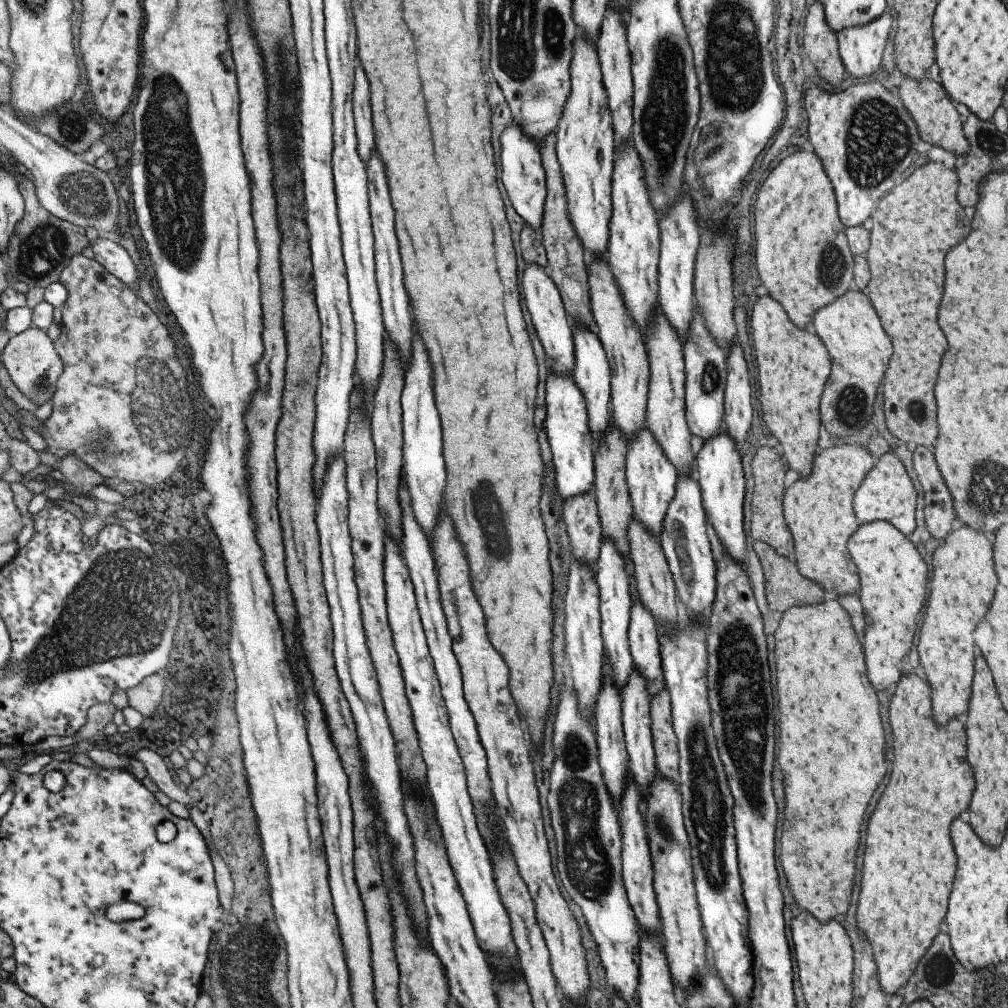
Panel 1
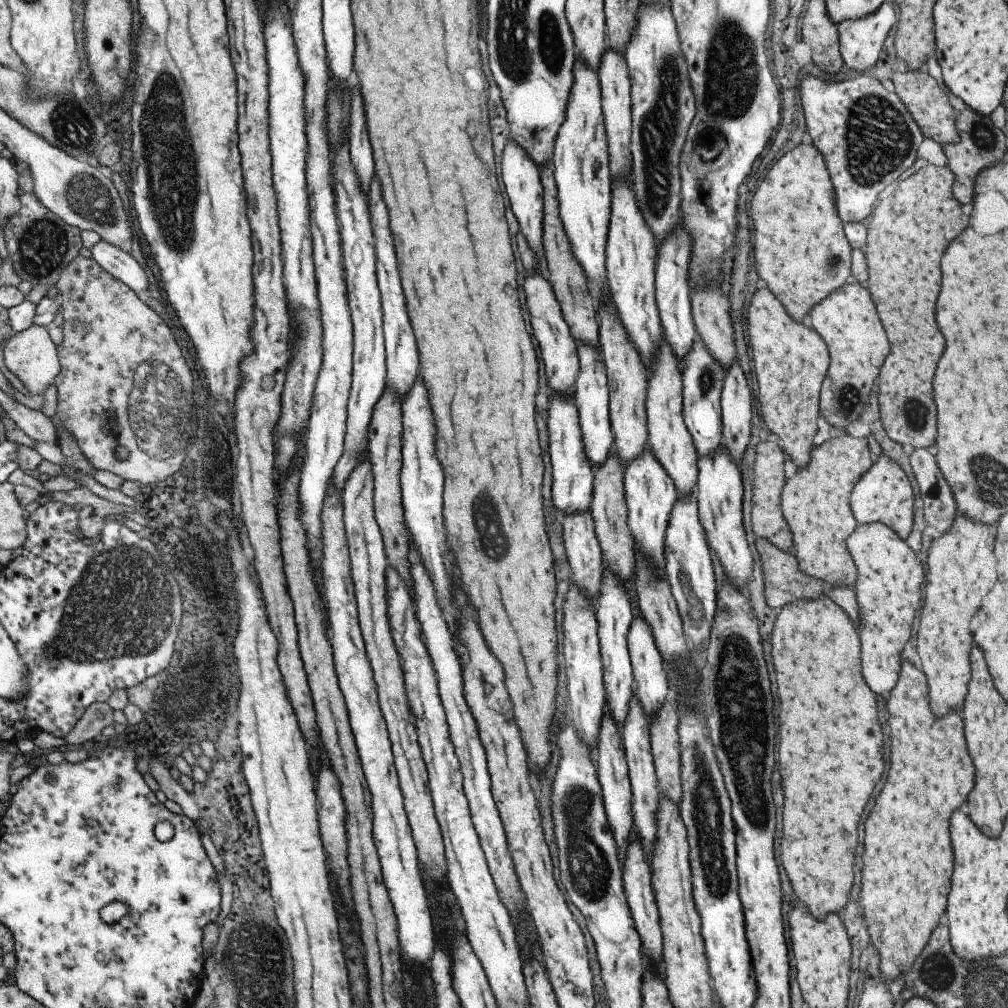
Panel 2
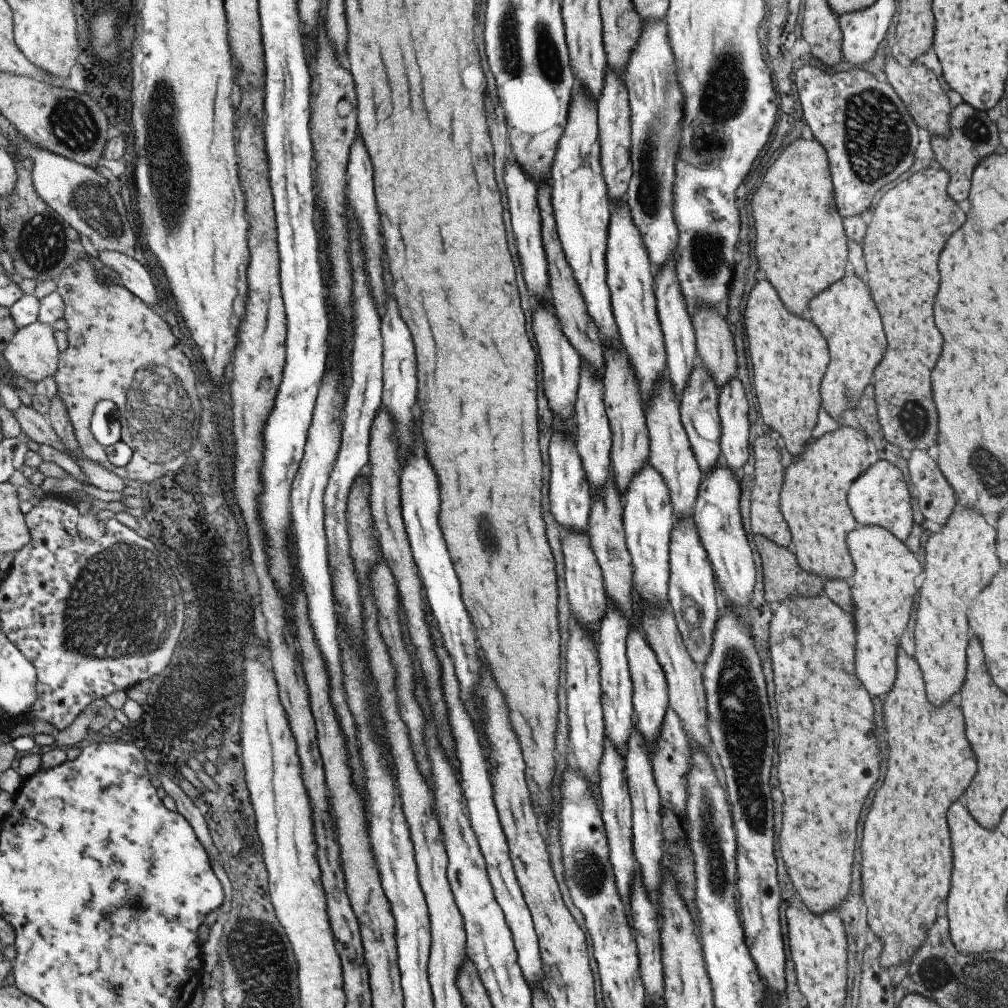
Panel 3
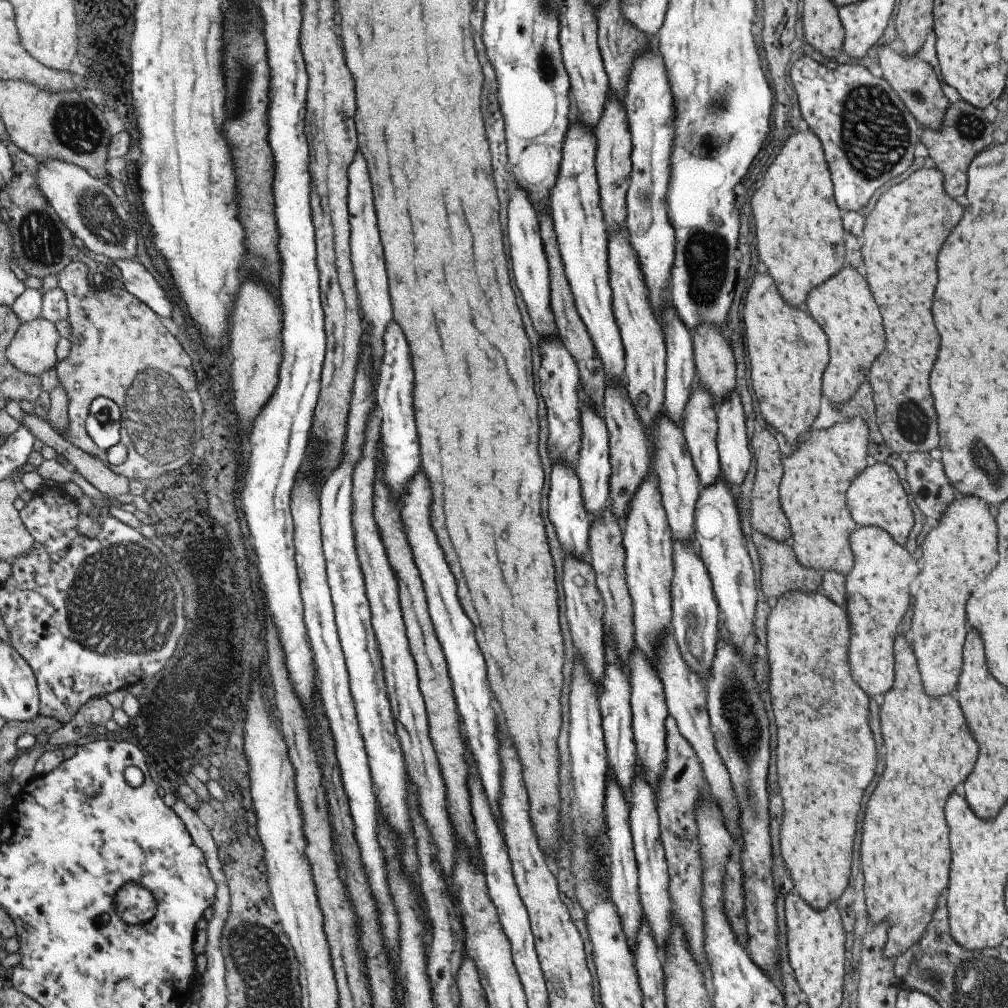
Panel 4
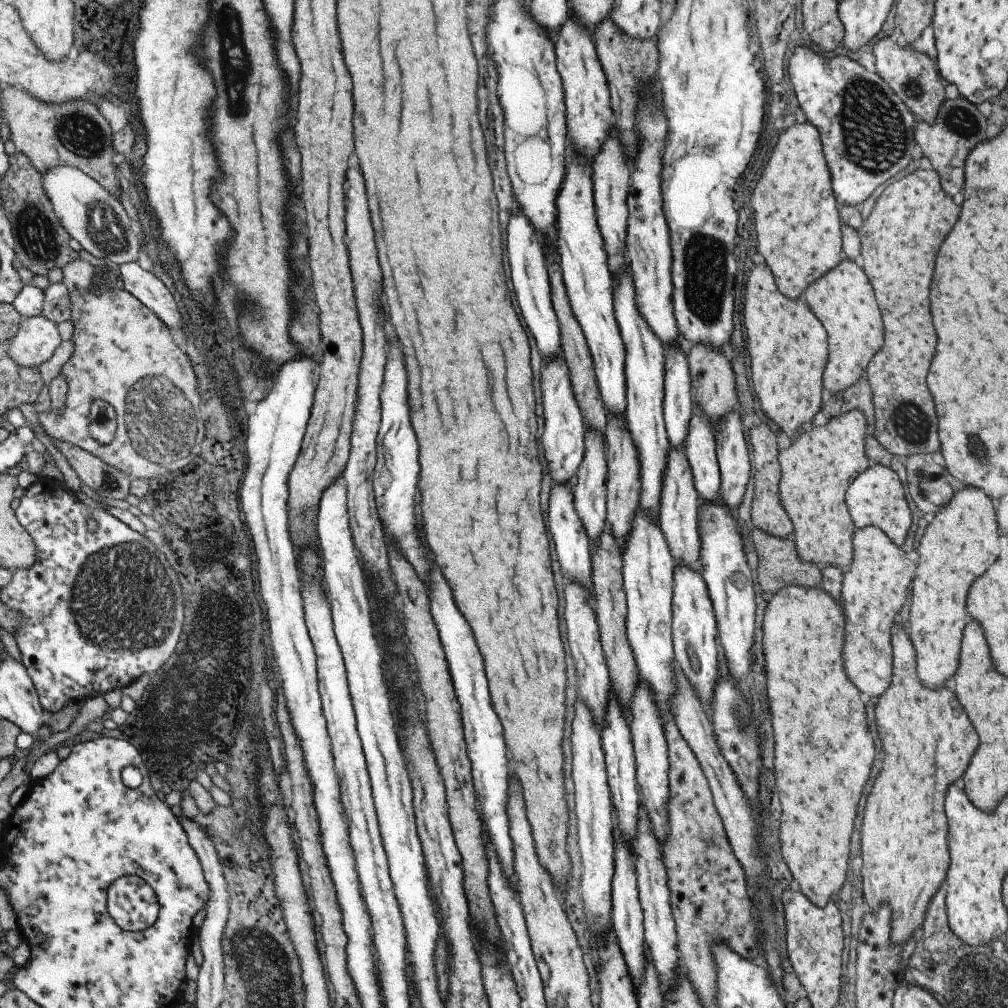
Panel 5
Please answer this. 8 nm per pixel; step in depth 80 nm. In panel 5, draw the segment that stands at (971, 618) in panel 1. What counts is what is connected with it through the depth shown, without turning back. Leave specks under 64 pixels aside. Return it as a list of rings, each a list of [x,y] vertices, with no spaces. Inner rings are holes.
[[[963,487],[934,514],[926,526],[919,547],[918,561],[910,585],[911,604],[906,625],[914,648],[916,676],[923,686],[937,688],[958,667],[964,626],[970,621],[965,612],[965,596],[971,582],[981,576],[997,558],[999,534],[991,500],[977,488]]]

